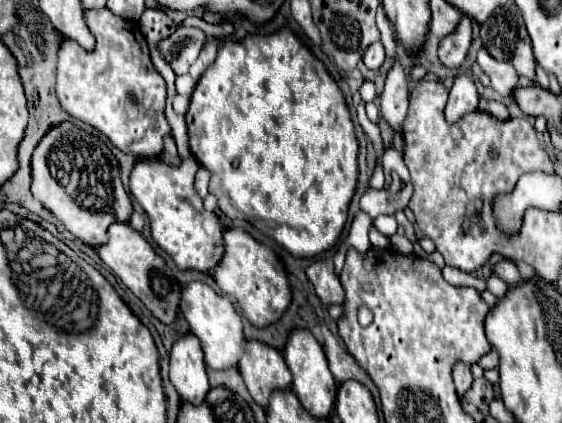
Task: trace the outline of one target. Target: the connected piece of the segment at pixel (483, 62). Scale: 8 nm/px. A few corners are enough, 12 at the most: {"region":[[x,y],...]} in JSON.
{"region":[[486,48],[478,50],[478,66],[490,76],[500,96],[518,86],[512,64],[498,62]]}

